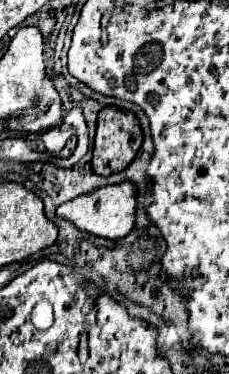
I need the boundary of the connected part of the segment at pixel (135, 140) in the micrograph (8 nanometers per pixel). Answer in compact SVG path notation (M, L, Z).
M106 106L98 114L98 130L96 130L96 140L94 140L94 152L92 152L92 170L100 176L110 176L116 172L122 172L136 156L136 152L142 146L142 128L138 118L128 112L120 110L116 106Z

